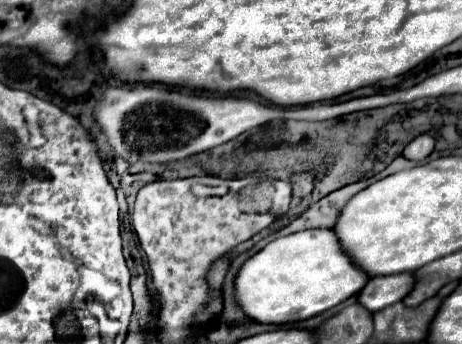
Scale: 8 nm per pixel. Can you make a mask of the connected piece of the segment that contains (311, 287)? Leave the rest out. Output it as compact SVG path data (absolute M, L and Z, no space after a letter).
M306 229L270 241L262 251L244 261L236 279L238 307L256 323L286 325L320 315L356 295L368 277L348 261L330 229Z

